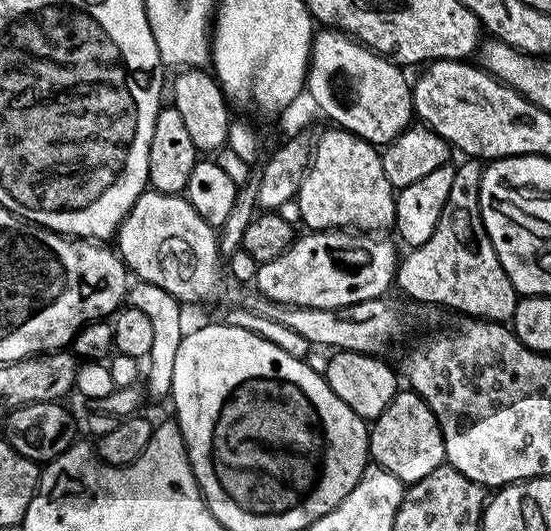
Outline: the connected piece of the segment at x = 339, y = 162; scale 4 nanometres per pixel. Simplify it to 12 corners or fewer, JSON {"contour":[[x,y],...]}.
{"contour":[[314,139],[294,200],[305,228],[384,233],[397,192],[380,151]]}

